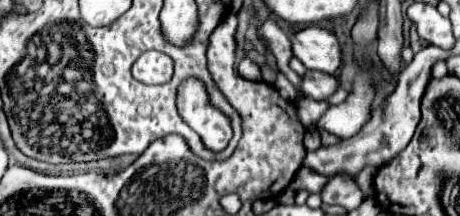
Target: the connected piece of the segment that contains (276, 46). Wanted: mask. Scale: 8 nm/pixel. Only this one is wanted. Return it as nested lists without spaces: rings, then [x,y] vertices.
[[[264,21],[262,25],[262,37],[270,49],[270,53],[276,57],[278,67],[286,73],[286,77],[298,87],[298,97],[302,97],[300,93],[300,77],[288,67],[288,61],[292,59],[292,49],[290,49],[290,39],[284,35],[284,31],[274,23],[274,21]]]

